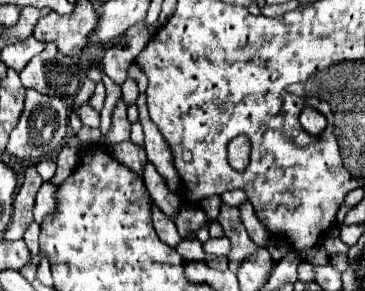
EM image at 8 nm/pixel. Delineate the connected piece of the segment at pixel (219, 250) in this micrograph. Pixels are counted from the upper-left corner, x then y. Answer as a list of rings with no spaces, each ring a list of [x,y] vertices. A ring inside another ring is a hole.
[[[209,238],[205,244],[203,244],[203,250],[207,254],[215,254],[215,256],[227,256],[231,252],[231,242],[227,242],[227,238],[219,238],[219,240],[213,240]]]

